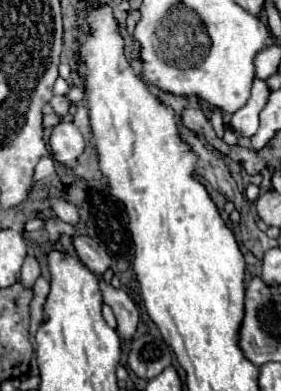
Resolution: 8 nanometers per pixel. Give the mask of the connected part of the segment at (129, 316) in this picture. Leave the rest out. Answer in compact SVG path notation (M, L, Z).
M99 277L99 291L103 295L103 303L107 303L117 317L119 335L123 339L131 339L139 321L137 305L131 301L131 297L123 289L111 287L103 277Z

